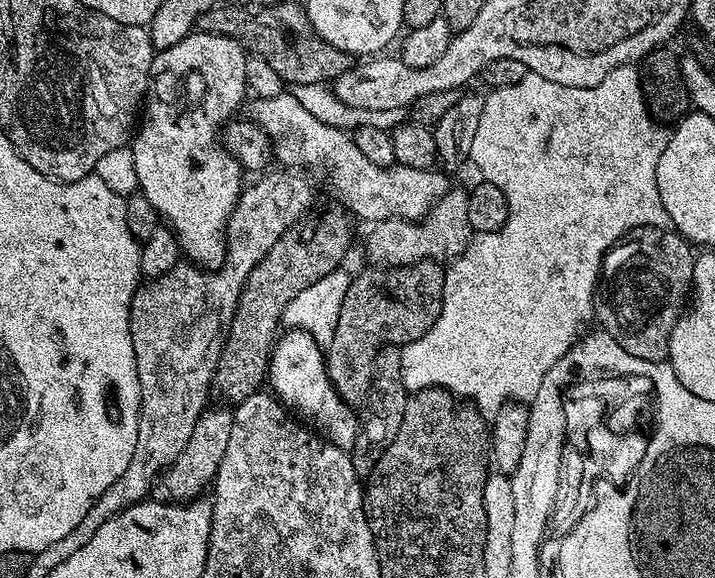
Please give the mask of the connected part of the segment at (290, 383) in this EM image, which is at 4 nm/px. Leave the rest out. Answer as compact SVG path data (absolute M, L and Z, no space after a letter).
M288 330L285 333L285 336L283 333L277 339L268 362L266 380L269 385L272 383L271 391L285 409L291 410L297 417L305 416L300 418L307 421L325 440L351 453L356 436L358 440L358 416L356 420L352 413L355 412L353 405L347 404L330 382L322 345L308 332Z

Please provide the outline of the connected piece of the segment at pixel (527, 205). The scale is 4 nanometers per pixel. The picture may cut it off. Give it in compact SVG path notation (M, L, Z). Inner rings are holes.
M631 64L626 66L618 66L614 70L610 70L610 74L606 74L606 78L602 78L602 82L598 82L598 86L593 88L575 88L574 86L558 86L558 82L550 82L550 78L542 78L538 74L528 71L526 78L522 78L522 82L518 82L514 86L506 86L505 88L491 89L484 96L484 109L482 110L482 118L478 122L478 134L474 134L474 146L470 157L471 163L476 163L476 168L481 173L483 179L489 180L494 186L498 186L498 190L506 197L507 202L507 218L506 222L497 232L478 232L469 239L465 248L460 251L460 255L447 265L444 274L444 297L442 298L442 310L438 314L438 318L434 322L434 326L430 326L430 330L426 330L426 334L422 334L422 338L418 338L411 344L405 344L400 348L400 357L402 358L402 382L409 393L420 392L423 388L443 388L445 392L452 393L457 398L463 398L465 401L471 402L485 417L495 417L496 411L504 404L509 402L528 402L536 395L538 386L542 382L542 378L546 378L548 371L560 361L567 352L573 351L572 343L581 335L580 327L587 322L588 316L594 312L594 293L598 287L600 278L600 265L604 263L604 255L614 247L618 241L623 240L629 232L635 228L668 228L670 221L666 214L666 206L662 206L660 195L658 194L658 186L656 185L656 167L658 166L657 156L660 154L662 147L666 147L666 142L670 135L669 129L663 123L657 122L651 111L649 101L646 99L644 85L640 78L640 73ZM488 380L516 380L516 384L508 384L505 388L500 388L497 392L488 392Z

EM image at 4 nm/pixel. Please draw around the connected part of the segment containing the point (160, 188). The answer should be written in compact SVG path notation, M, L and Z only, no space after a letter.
M199 30L189 32L186 38L182 38L182 42L174 42L174 46L159 49L152 57L152 69L148 75L148 95L146 97L148 117L145 120L143 117L139 121L138 127L130 140L130 147L134 154L134 171L138 174L138 192L150 200L154 209L166 221L167 227L172 229L181 253L185 257L189 256L198 267L208 268L204 270L215 270L224 265L224 229L228 226L228 219L242 191L242 183L240 184L240 176L242 177L241 166L222 147L221 131L225 124L237 115L238 112L236 111L240 108L240 102L244 96L246 97L246 89L248 87L248 79L246 78L247 61L246 49L241 41L229 36L222 36L213 32L201 32Z

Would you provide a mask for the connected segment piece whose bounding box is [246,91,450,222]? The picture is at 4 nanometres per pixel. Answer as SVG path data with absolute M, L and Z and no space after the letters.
M282 91L274 98L253 99L246 113L247 119L268 135L273 157L281 160L285 169L307 170L324 176L336 199L333 201L343 205L353 217L361 216L367 222L423 220L428 211L448 193L450 181L443 171L435 167L411 168L405 164L380 168L370 162L362 150L358 150L348 132L346 134L342 129L319 120L298 97L288 95L287 91Z

